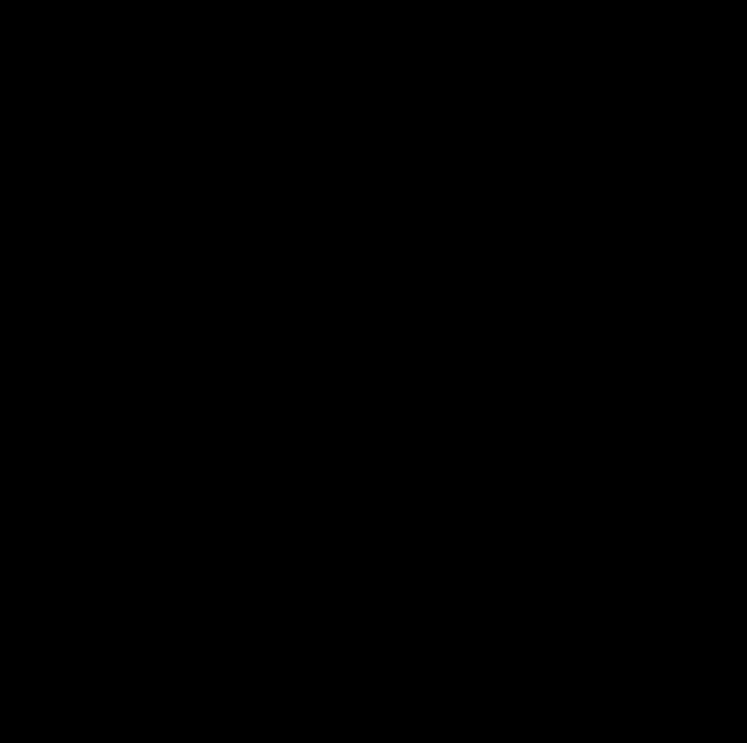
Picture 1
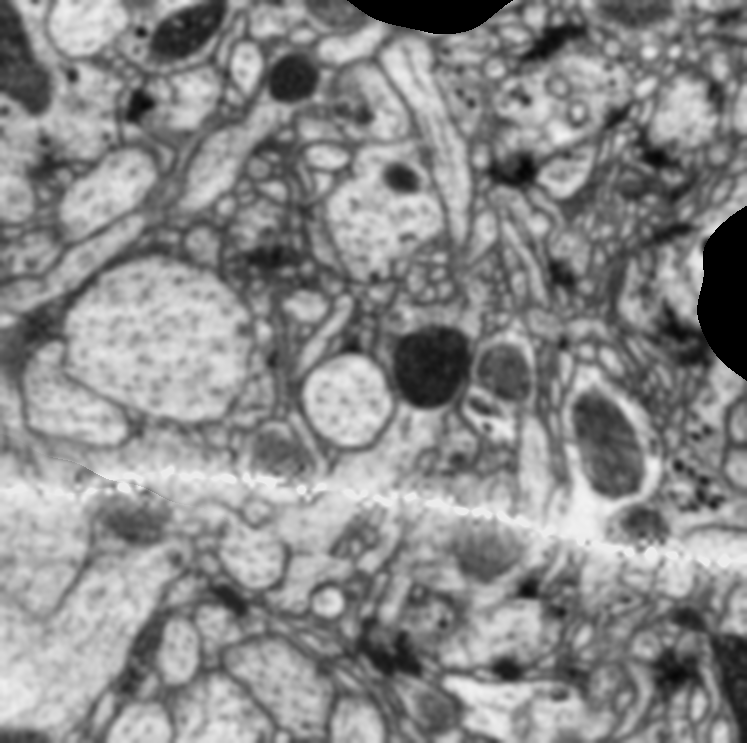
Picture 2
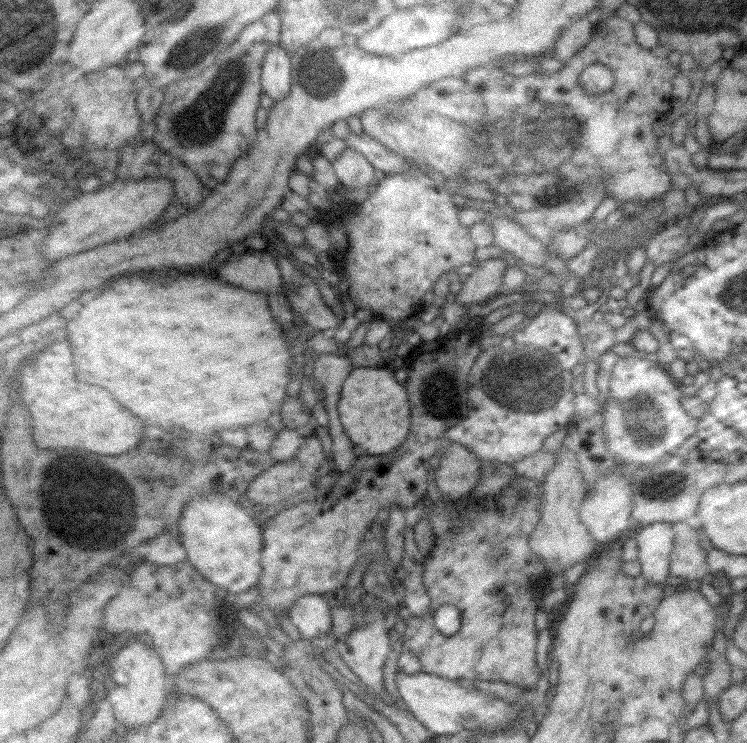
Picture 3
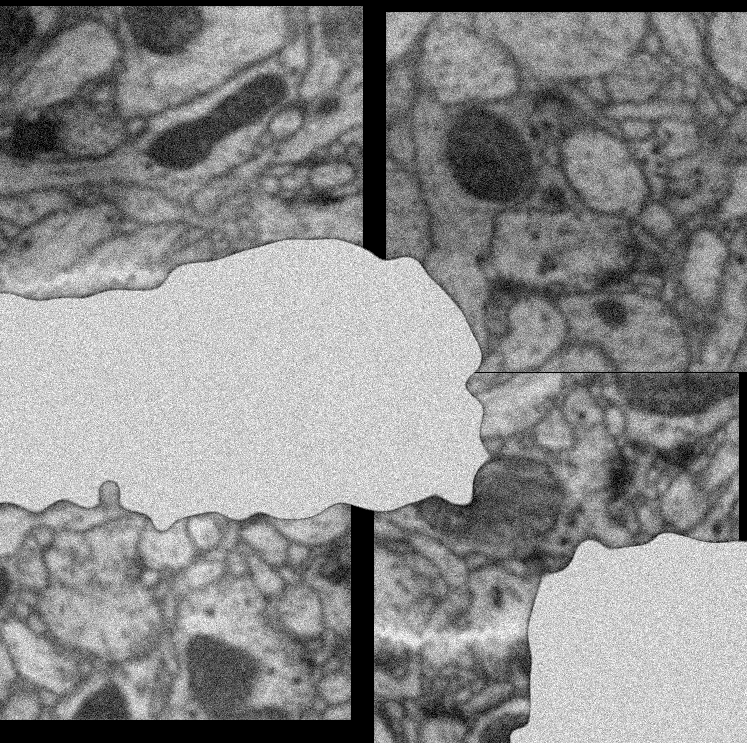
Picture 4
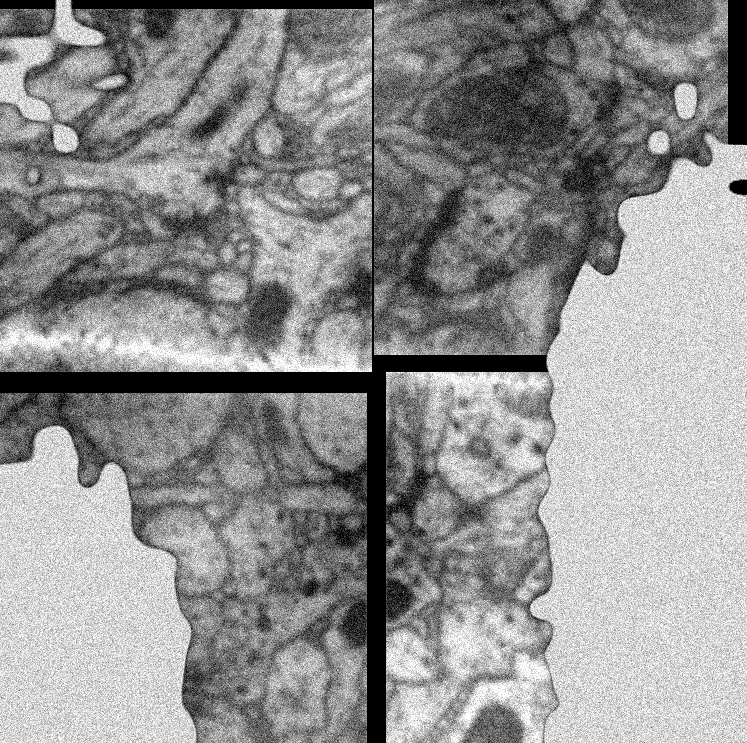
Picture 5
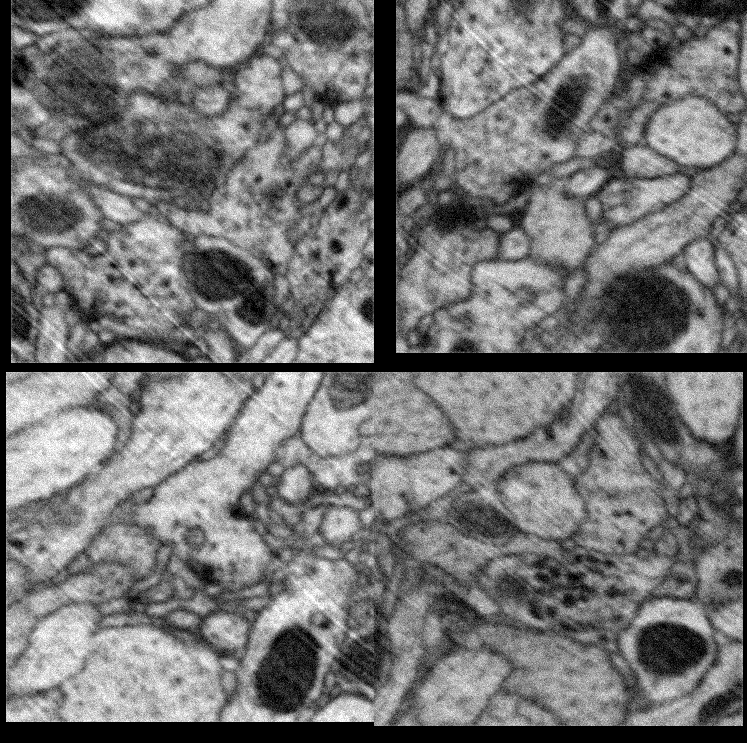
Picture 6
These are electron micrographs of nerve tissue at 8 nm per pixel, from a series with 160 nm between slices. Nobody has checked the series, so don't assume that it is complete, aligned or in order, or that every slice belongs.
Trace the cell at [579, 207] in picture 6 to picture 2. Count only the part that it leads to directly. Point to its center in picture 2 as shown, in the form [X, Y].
[537, 474]

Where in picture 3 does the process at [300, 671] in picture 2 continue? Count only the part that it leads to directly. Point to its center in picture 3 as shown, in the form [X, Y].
[268, 713]

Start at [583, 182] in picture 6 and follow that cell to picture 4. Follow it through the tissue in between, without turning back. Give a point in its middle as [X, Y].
[206, 532]

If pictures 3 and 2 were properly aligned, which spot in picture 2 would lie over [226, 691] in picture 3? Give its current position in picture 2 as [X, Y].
[245, 671]

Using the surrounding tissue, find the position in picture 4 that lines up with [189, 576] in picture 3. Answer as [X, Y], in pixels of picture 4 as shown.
[591, 218]

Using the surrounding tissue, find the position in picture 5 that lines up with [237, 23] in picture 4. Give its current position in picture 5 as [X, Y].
[213, 14]

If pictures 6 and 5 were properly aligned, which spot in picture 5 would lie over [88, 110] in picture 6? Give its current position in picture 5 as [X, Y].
[459, 77]

